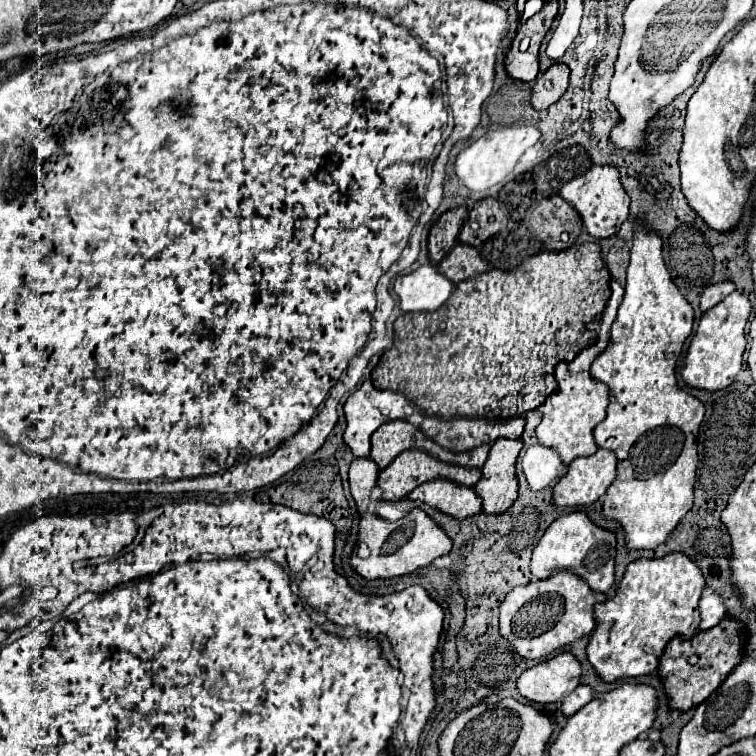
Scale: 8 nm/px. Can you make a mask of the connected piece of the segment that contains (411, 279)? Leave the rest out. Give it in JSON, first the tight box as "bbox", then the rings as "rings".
{"bbox":[394,264,454,312],"rings":[[[424,264],[418,270],[396,278],[394,292],[396,290],[398,290],[402,312],[432,312],[432,310],[438,310],[450,298],[454,284],[448,282],[448,278],[444,278],[444,274],[440,274],[434,264]]]}

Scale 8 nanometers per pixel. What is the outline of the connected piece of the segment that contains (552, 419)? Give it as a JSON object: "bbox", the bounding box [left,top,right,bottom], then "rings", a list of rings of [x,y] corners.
{"bbox":[536,278,624,464],"rings":[[[612,278],[612,296],[608,300],[608,306],[604,310],[604,318],[600,322],[598,342],[594,346],[578,352],[574,360],[560,362],[556,366],[554,376],[556,376],[556,382],[558,382],[558,392],[550,396],[552,410],[542,416],[542,422],[536,428],[536,436],[538,436],[540,444],[556,448],[560,458],[564,460],[564,464],[570,464],[578,456],[590,456],[598,450],[596,440],[594,440],[594,426],[600,424],[606,418],[606,408],[608,408],[608,402],[610,402],[610,390],[604,388],[602,382],[596,382],[596,380],[590,378],[590,366],[592,366],[592,360],[600,352],[604,352],[606,346],[610,344],[610,328],[612,328],[612,322],[616,320],[622,296],[624,296],[624,288]]]}

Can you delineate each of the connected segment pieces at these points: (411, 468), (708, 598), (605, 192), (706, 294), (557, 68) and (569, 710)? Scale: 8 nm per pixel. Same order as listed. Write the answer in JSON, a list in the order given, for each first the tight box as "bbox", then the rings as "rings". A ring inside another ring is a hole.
[{"bbox":[378,450,482,500],"rings":[[[404,450],[404,454],[398,454],[394,458],[392,464],[388,464],[380,476],[378,476],[378,486],[384,490],[382,498],[384,500],[400,500],[404,496],[408,496],[416,486],[420,486],[422,482],[428,482],[432,478],[446,478],[458,484],[466,484],[466,486],[474,486],[482,476],[482,470],[464,470],[464,466],[448,466],[448,462],[440,462],[438,458],[432,458],[430,454],[424,454],[422,450]]]},{"bbox":[700,588,726,630],"rings":[[[704,588],[704,594],[700,598],[700,630],[708,630],[716,626],[726,616],[726,604],[724,596],[716,594],[712,588]]]},{"bbox":[560,164,630,238],"rings":[[[594,164],[586,174],[572,178],[568,184],[560,188],[560,196],[570,202],[578,214],[582,216],[582,224],[588,234],[594,238],[608,238],[620,230],[620,224],[628,218],[630,196],[622,188],[618,170],[614,166],[600,166]]]},{"bbox":[700,280,736,312],"rings":[[[724,280],[724,282],[718,282],[718,284],[712,284],[708,286],[704,292],[702,292],[702,298],[700,298],[700,310],[706,312],[708,308],[716,306],[720,300],[724,300],[730,292],[734,292],[736,286],[732,280]]]},{"bbox":[532,62,570,110],"rings":[[[564,62],[552,64],[544,74],[536,78],[536,84],[532,90],[532,106],[536,110],[544,110],[538,106],[548,108],[550,104],[558,102],[568,88],[568,80],[570,80],[570,68]]]},{"bbox":[562,684,594,716],"rings":[[[580,684],[574,692],[570,692],[564,702],[562,702],[562,712],[566,716],[572,716],[574,712],[578,712],[582,706],[586,706],[590,700],[594,698],[594,690],[588,684]]]}]

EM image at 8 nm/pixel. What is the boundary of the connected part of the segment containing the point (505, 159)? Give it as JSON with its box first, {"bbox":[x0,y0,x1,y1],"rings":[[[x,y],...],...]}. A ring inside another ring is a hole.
{"bbox":[456,124,540,192],"rings":[[[528,124],[508,126],[508,128],[500,128],[500,130],[490,130],[482,138],[472,142],[470,146],[466,146],[458,154],[458,158],[456,158],[456,174],[464,182],[466,188],[470,188],[474,192],[488,190],[490,186],[502,182],[514,170],[518,158],[530,146],[534,146],[538,140],[540,140],[540,130],[536,126],[528,126]]]}

